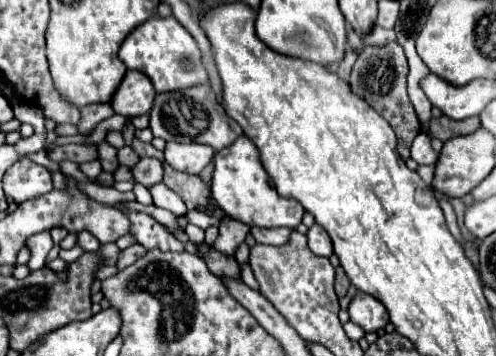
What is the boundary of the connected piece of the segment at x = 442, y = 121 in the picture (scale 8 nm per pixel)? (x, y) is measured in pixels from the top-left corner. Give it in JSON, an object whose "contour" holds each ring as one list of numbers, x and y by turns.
{"contour":[[442,115,438,119,430,119,430,139,440,139,444,143,452,137,474,133,478,127,480,127,478,117,468,117,468,119,462,119,462,121,454,121,454,119]]}

